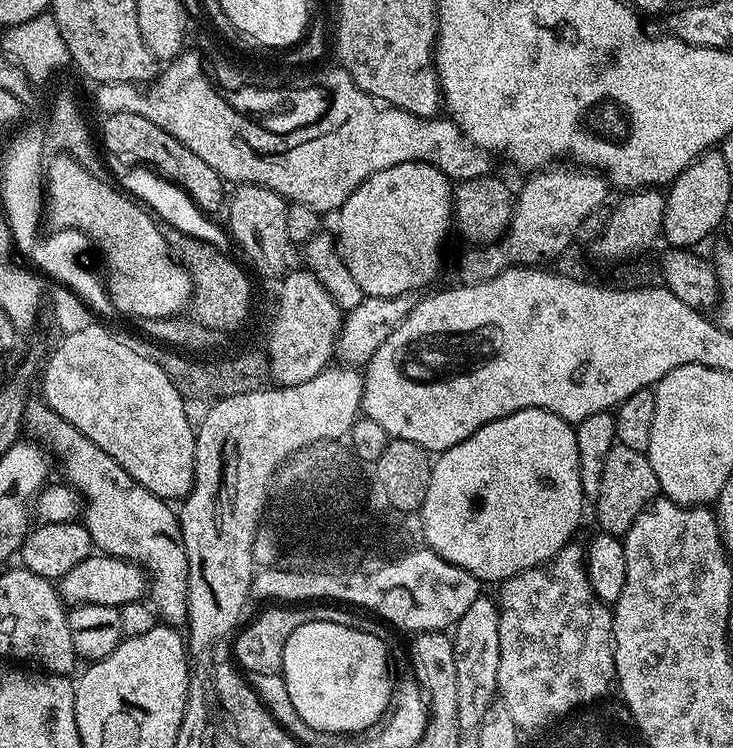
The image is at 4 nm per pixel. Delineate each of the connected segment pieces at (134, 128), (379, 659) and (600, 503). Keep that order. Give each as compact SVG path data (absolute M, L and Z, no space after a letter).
M123 112L104 116L102 122L104 122L102 148L108 156L121 155L137 165L147 166L171 183L177 184L204 213L216 214L214 212L219 208L221 211L225 207L226 184L221 180L218 170L214 170L214 166L208 165L207 162L202 162L198 154L194 154L186 145L178 142L178 138L166 134L166 130L150 122L150 118L142 118L142 114Z
M306 622L290 634L284 651L282 675L286 690L290 690L290 702L298 710L306 726L323 732L361 732L374 722L388 708L392 698L393 677L390 675L390 652L374 634L362 633L350 626L335 625L334 622Z
M619 442L613 444L610 454L606 454L606 467L602 470L602 490L598 490L598 498L594 502L596 520L600 523L599 531L623 537L630 530L634 518L638 518L644 507L660 495L660 483L647 455L630 450L630 446L622 446Z

